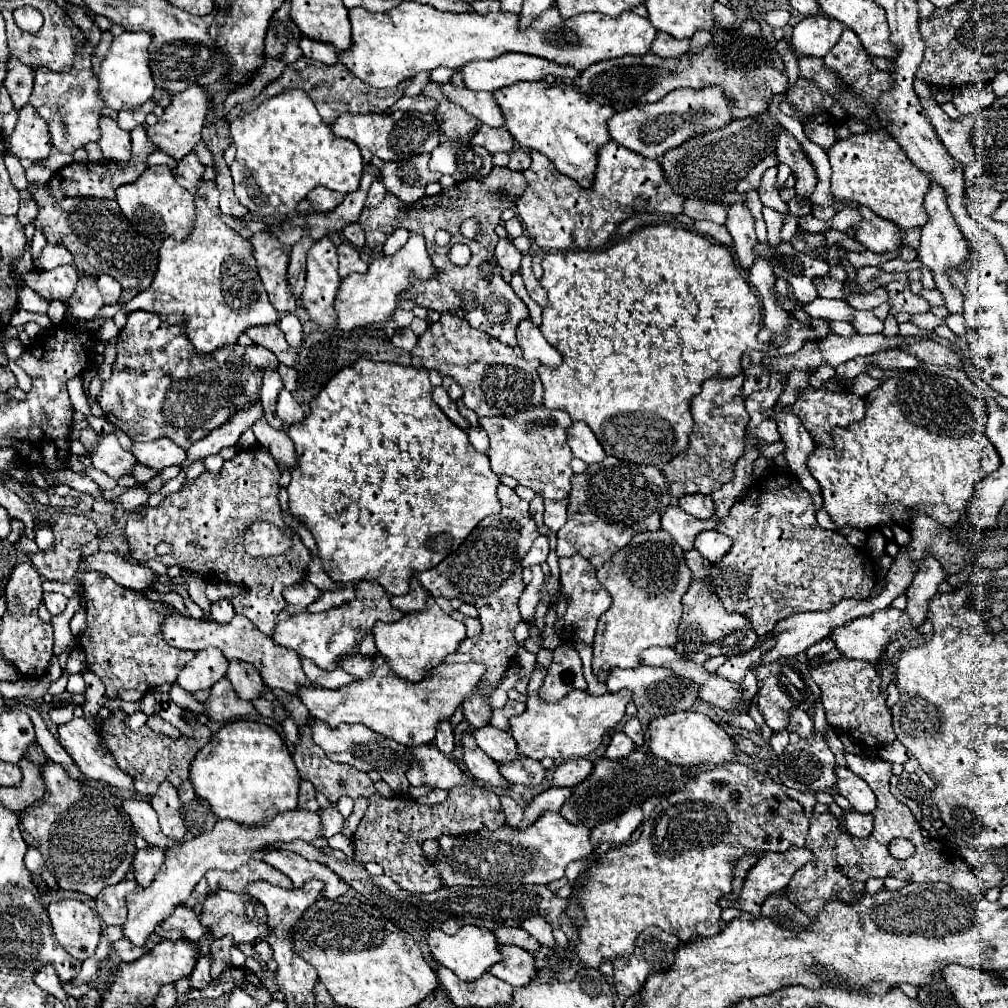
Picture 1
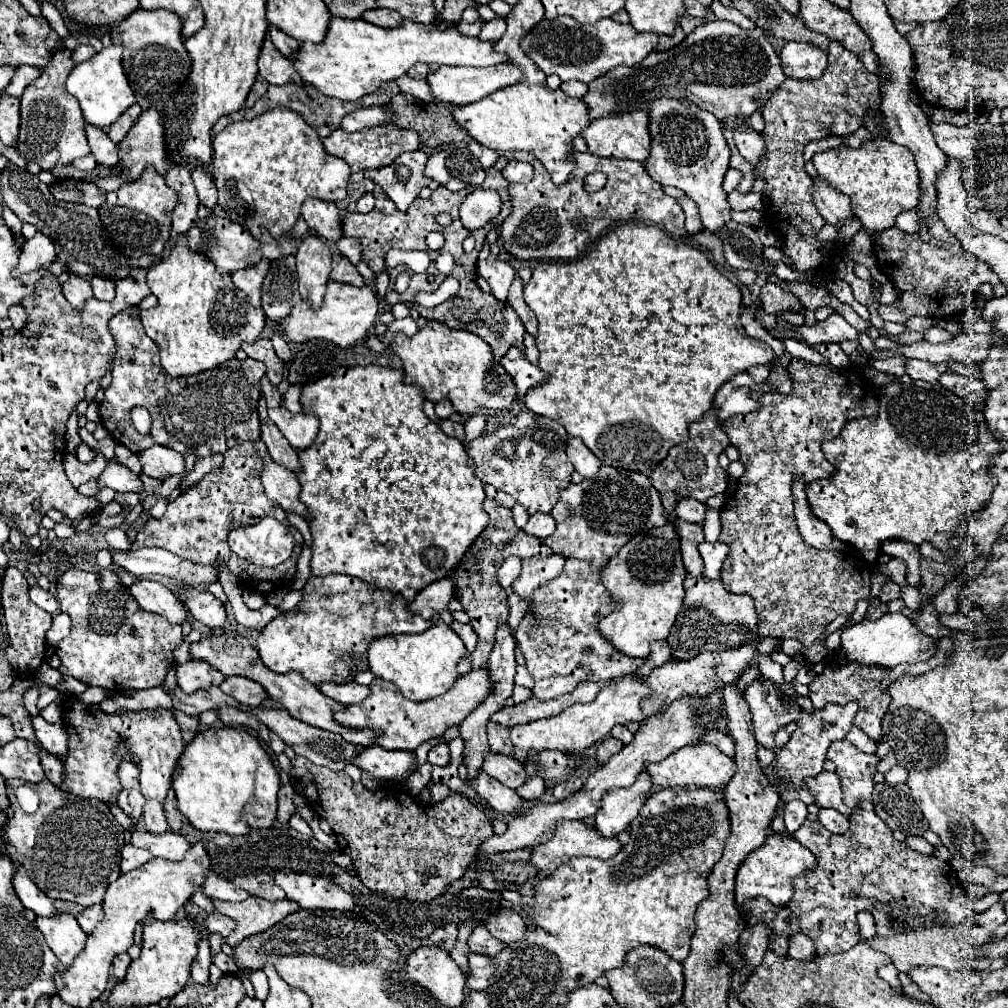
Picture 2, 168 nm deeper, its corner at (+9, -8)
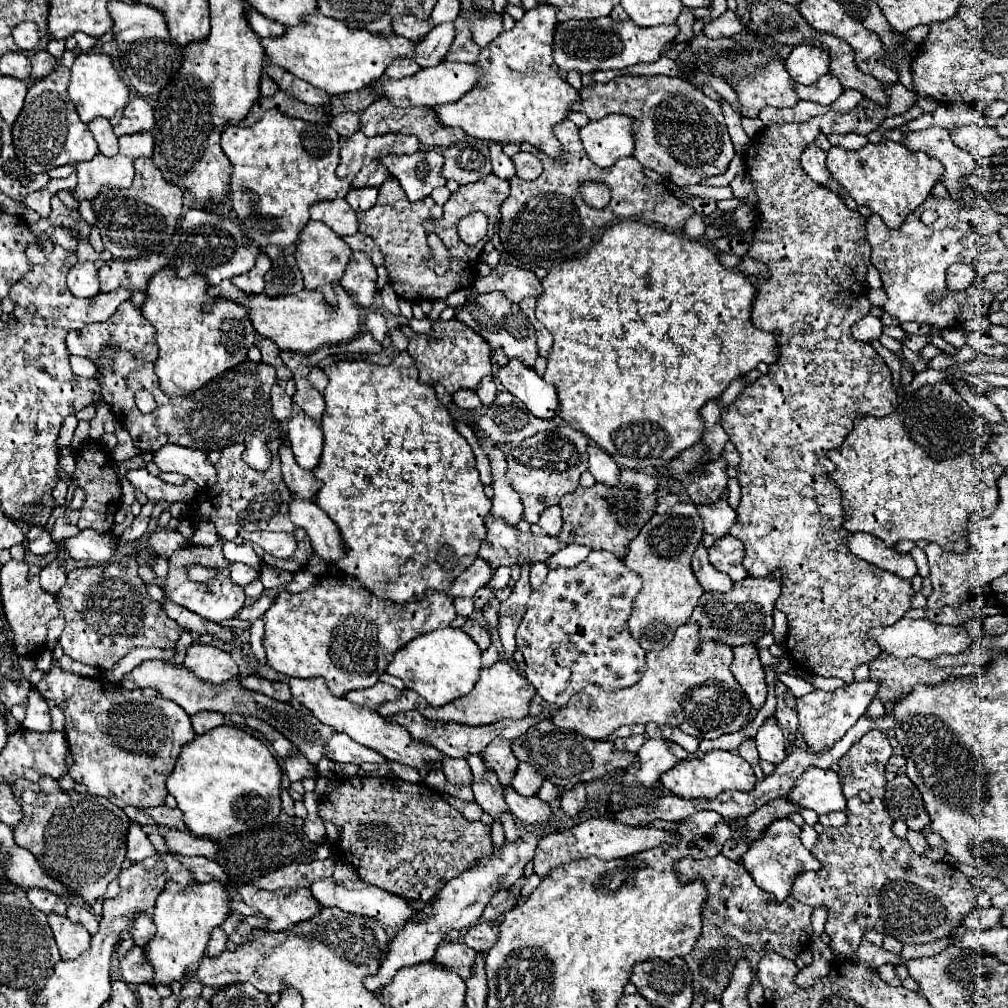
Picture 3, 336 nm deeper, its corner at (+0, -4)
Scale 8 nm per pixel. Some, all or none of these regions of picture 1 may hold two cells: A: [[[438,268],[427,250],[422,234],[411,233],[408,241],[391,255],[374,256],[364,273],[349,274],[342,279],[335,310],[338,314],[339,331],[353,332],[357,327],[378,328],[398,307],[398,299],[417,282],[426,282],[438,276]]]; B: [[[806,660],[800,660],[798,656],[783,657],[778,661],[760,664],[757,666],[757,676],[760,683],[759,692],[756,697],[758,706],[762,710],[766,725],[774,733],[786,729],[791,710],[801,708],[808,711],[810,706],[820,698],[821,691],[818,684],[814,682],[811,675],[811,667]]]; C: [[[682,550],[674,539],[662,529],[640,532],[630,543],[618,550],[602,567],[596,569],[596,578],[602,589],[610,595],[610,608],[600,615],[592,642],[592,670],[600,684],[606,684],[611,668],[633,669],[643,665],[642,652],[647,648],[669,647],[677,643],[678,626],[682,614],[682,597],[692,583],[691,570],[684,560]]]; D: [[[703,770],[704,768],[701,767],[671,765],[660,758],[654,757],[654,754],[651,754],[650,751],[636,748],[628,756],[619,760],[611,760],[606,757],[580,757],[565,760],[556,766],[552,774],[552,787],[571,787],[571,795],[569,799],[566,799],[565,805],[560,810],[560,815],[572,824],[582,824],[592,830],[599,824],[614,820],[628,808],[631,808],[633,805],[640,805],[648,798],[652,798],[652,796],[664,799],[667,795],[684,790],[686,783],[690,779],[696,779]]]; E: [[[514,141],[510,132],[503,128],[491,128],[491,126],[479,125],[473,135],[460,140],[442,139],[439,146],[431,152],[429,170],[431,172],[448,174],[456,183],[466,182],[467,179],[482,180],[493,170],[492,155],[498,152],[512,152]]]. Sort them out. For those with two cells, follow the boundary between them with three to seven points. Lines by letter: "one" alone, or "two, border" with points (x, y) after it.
A: one
B: one
C: one
D: two, border (592, 758), (592, 767), (589, 774), (571, 787)
E: two, border (467, 140), (475, 145), (481, 145), (491, 155)

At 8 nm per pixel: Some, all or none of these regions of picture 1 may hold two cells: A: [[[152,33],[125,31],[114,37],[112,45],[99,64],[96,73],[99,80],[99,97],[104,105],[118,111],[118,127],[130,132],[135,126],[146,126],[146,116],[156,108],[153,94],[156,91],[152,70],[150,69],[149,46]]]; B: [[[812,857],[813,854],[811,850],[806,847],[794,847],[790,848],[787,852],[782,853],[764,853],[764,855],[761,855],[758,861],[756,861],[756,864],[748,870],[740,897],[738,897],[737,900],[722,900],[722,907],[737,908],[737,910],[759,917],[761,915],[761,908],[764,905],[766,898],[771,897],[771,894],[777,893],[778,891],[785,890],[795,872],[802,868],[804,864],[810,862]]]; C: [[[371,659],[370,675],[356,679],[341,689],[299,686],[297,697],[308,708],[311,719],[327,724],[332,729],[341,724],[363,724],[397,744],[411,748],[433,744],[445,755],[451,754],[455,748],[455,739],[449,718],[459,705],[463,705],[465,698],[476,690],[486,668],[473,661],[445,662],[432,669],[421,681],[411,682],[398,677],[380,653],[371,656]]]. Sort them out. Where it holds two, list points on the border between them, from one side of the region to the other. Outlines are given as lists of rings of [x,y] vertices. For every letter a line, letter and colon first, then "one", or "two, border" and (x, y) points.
A: two, border (152, 99), (140, 105), (121, 108), (118, 111)
B: one
C: two, border (448, 719), (442, 719), (436, 725), (432, 743)

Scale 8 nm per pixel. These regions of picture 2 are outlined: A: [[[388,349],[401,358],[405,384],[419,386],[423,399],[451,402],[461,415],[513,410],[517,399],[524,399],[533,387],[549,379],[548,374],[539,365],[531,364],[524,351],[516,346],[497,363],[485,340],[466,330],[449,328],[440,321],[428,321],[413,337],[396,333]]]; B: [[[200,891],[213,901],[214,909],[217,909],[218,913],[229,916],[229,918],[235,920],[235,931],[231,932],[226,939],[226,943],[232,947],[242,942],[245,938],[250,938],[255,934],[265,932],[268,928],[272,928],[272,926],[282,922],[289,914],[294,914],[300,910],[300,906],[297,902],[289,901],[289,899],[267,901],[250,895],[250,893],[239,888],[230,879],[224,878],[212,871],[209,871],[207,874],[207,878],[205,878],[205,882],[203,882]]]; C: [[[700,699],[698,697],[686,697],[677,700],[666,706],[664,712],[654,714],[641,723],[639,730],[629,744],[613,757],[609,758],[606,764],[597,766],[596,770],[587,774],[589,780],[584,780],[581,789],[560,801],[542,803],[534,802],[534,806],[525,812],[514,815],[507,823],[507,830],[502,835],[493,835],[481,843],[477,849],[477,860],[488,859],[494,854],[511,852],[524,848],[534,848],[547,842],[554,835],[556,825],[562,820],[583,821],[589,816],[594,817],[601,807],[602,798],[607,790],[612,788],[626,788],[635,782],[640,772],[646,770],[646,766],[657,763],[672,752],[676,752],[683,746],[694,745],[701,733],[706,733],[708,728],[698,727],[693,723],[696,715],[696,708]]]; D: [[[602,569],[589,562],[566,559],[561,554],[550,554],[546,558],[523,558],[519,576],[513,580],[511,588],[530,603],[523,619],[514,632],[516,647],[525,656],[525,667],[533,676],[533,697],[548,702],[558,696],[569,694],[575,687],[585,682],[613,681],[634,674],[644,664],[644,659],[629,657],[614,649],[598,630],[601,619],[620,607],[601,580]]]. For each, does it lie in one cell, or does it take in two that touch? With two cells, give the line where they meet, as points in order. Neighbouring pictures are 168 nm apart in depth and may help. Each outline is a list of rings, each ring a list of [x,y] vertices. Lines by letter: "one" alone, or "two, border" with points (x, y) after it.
A: two, border (497, 363), (512, 380), (516, 387), (518, 398)
B: two, border (249, 894), (241, 900), (215, 899), (213, 901)
C: one
D: two, border (566, 559), (562, 569), (555, 577), (540, 584), (532, 592), (530, 603)

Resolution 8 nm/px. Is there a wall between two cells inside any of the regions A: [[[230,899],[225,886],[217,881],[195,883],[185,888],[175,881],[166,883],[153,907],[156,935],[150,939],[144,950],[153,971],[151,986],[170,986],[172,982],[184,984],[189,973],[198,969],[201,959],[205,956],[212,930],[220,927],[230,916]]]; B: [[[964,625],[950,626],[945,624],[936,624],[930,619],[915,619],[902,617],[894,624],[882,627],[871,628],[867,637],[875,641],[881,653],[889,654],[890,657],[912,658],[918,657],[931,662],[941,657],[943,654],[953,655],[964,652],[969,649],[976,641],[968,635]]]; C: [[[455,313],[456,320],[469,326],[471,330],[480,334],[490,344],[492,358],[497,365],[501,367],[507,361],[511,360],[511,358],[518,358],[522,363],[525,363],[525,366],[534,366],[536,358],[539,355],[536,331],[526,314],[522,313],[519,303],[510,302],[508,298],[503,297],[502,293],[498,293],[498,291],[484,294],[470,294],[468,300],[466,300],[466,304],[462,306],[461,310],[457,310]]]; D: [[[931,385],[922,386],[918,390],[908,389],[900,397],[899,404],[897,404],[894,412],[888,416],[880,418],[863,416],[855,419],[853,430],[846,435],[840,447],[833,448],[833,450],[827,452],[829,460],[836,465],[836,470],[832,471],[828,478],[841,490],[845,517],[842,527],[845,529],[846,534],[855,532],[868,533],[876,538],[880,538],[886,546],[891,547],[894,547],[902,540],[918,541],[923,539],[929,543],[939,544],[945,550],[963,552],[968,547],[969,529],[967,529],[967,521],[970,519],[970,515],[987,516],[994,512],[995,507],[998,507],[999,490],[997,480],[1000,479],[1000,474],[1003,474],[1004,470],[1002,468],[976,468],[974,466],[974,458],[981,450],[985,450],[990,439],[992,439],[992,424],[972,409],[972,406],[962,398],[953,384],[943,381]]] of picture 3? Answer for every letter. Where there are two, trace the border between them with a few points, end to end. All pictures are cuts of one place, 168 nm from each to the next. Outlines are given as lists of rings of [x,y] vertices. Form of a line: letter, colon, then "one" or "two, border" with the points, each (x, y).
A: one
B: one
C: one
D: one

